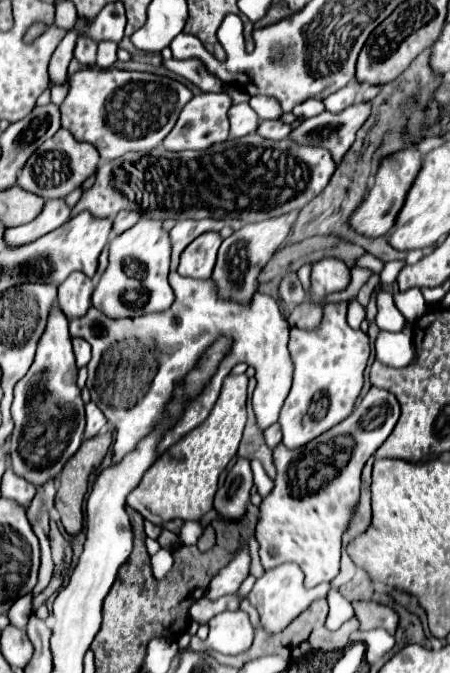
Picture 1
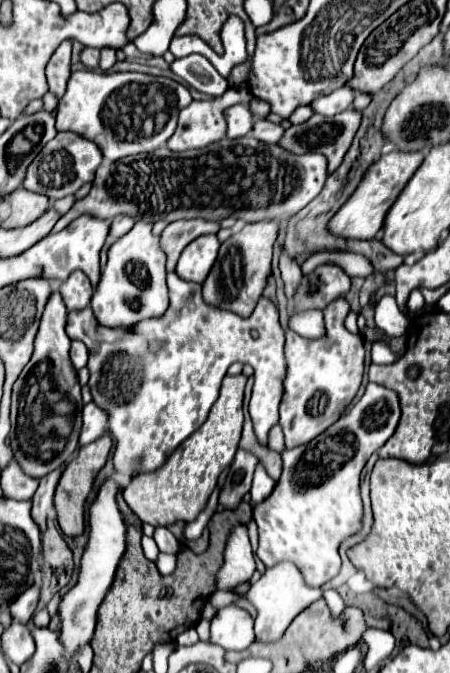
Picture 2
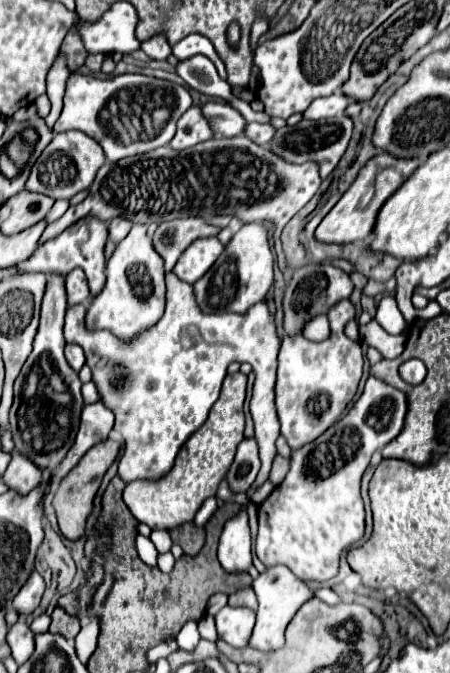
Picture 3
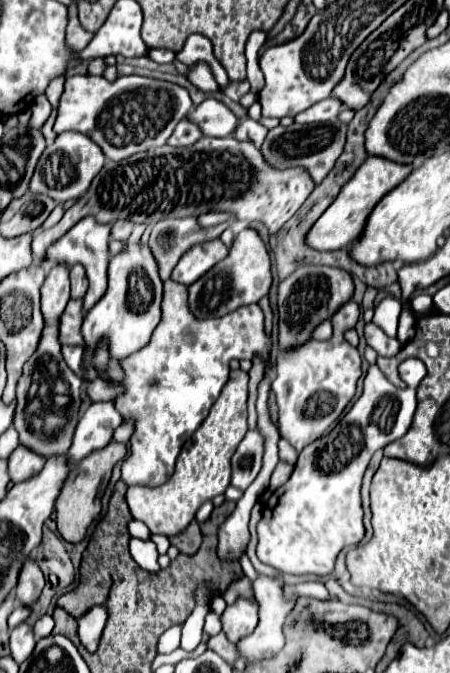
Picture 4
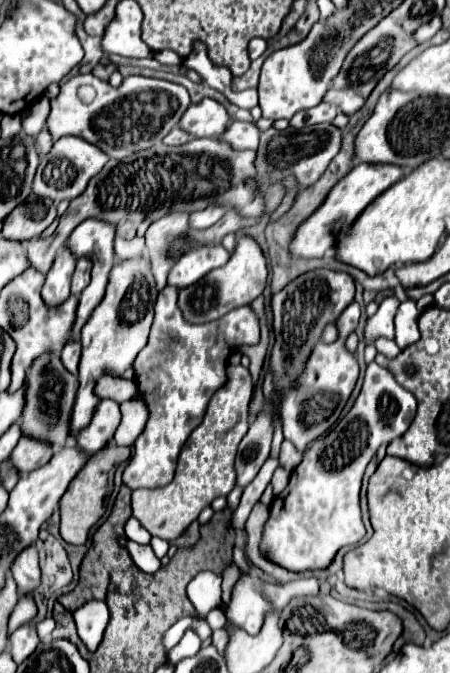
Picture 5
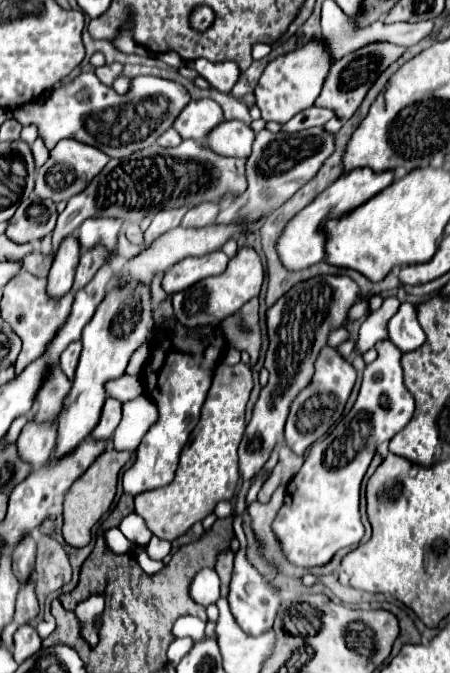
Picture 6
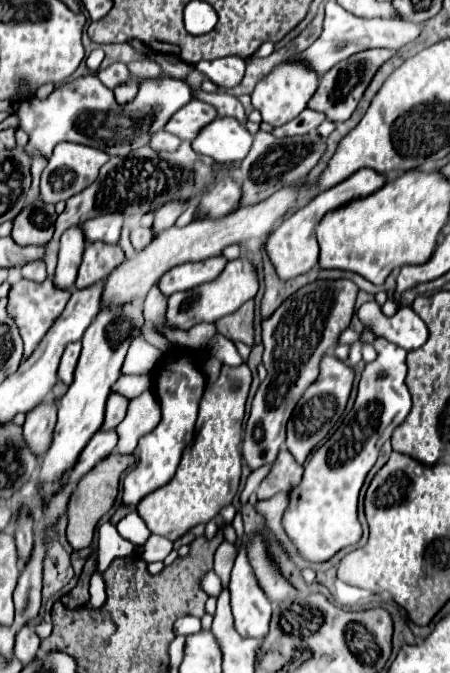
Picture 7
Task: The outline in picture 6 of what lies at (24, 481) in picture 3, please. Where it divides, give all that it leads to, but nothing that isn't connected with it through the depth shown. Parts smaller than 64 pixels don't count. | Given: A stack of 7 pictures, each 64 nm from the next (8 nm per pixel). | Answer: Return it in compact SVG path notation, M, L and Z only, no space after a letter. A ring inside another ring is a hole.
M28 420L24 430L18 436L18 452L30 462L34 468L46 464L50 458L50 450L54 450L56 442L56 424L54 422L34 422Z

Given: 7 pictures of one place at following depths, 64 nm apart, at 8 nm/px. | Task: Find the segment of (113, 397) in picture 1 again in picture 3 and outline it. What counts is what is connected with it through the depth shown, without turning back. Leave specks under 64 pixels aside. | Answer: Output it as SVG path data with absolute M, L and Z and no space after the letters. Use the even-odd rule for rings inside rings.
M172 272L166 273L166 312L162 320L146 330L138 342L132 342L130 346L122 346L110 332L98 330L98 332L88 332L84 326L84 316L86 316L86 304L76 304L66 310L66 342L78 344L86 352L86 364L92 370L92 380L98 386L98 392L102 396L102 402L110 406L110 410L116 414L116 424L114 430L120 430L124 438L124 448L118 456L118 476L128 484L134 480L160 480L164 478L172 466L174 458L180 450L180 446L204 424L208 418L208 412L212 404L218 400L227 375L227 368L230 362L248 362L252 364L256 379L253 386L253 394L250 401L250 413L254 418L256 426L256 438L260 446L260 460L262 468L258 472L256 482L250 486L246 492L248 502L242 506L242 510L236 514L236 518L230 518L224 524L224 530L220 534L220 544L218 544L218 560L224 570L230 572L242 572L252 566L252 554L250 554L250 528L248 528L248 504L252 502L252 494L268 480L272 462L276 458L276 438L280 436L280 424L274 408L274 378L276 378L276 356L278 356L278 346L280 340L276 336L274 328L274 318L270 316L268 308L264 302L258 302L256 306L248 308L246 314L228 314L228 316L218 316L218 314L202 314L198 310L198 304L194 302L192 286L178 280Z

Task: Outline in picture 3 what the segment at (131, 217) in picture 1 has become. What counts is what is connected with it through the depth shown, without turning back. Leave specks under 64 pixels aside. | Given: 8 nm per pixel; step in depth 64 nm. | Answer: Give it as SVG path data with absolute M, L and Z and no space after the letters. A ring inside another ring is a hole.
M114 218L110 222L110 240L112 242L120 242L132 228L132 222L126 218Z

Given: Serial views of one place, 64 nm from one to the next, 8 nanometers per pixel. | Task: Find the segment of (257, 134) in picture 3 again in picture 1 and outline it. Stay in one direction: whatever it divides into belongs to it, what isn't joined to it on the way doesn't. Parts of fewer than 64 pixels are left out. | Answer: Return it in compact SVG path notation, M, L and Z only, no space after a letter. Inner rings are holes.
M262 120L258 124L258 130L256 134L260 134L262 138L268 138L268 140L282 140L290 134L290 126L288 124L282 124L280 120Z

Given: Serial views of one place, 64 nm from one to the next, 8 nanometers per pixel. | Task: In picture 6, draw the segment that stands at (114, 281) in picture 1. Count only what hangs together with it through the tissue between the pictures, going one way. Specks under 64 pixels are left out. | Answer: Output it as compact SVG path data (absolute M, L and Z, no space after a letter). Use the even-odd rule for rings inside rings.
M124 286L112 288L102 304L98 306L94 318L82 330L82 354L76 368L70 394L64 398L62 412L58 416L58 442L50 460L62 460L84 442L96 428L106 396L106 382L120 378L126 370L130 354L146 340L146 332L152 328L150 310L150 290L148 286Z

